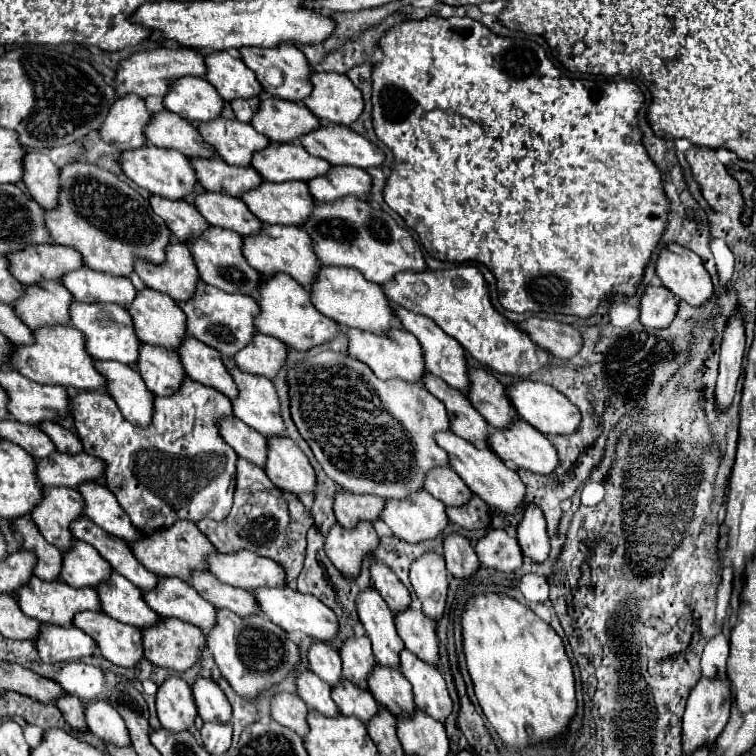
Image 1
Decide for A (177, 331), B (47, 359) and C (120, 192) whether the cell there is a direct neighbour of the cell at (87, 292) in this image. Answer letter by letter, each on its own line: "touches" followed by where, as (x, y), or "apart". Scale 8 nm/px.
A: touches (131, 300)
B: apart
C: touches (104, 272)

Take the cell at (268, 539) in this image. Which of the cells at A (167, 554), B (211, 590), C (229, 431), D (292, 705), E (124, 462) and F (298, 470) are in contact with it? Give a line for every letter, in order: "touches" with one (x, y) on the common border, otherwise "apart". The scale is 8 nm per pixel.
A: touches (206, 536)
B: apart
C: touches (250, 461)
D: apart
E: touches (233, 498)
F: touches (276, 485)

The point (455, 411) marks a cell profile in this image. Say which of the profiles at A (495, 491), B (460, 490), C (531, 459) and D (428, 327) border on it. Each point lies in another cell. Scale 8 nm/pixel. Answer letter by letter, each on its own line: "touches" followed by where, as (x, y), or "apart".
A: touches (466, 440)
B: apart
C: touches (488, 436)
D: touches (445, 382)

